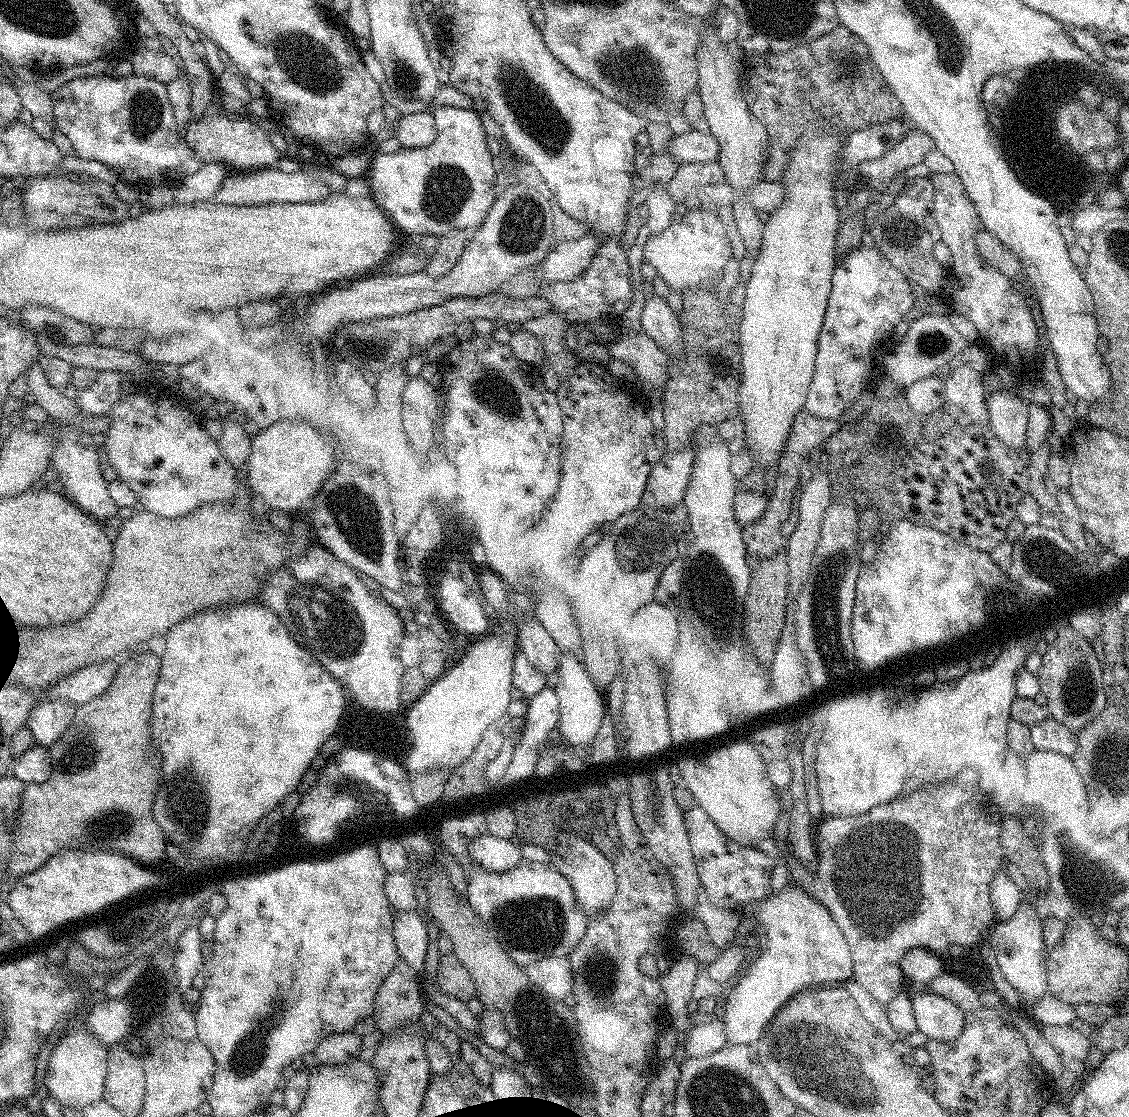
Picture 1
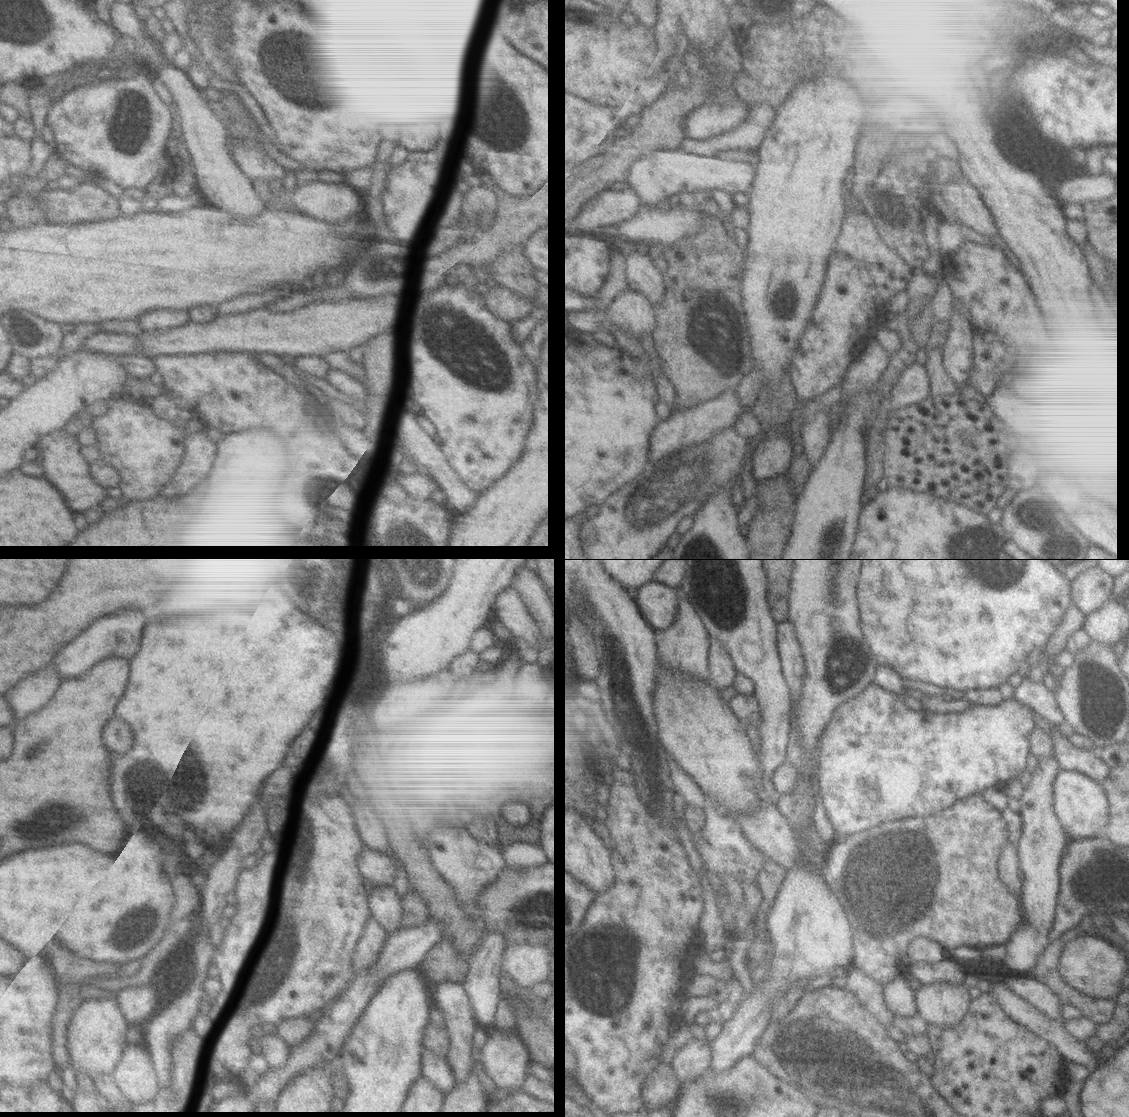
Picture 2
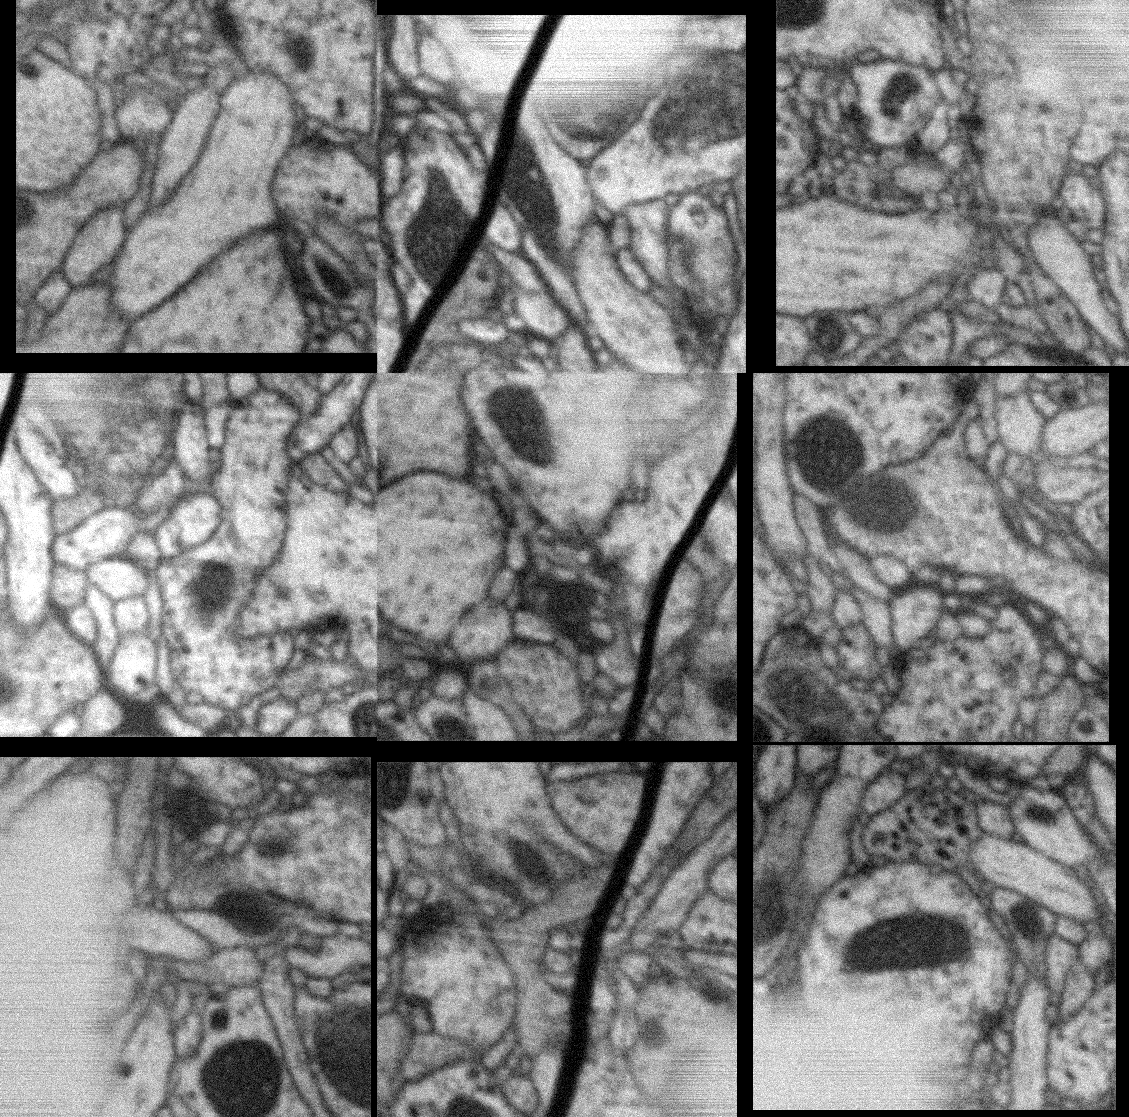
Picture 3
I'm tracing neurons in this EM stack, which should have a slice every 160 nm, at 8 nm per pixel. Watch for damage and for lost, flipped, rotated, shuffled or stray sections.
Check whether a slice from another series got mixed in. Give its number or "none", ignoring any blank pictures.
none

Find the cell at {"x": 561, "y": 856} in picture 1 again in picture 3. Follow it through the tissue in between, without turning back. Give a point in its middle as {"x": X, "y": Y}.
{"x": 190, "y": 448}

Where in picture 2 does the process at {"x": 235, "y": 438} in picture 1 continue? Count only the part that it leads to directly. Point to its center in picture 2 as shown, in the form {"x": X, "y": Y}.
{"x": 202, "y": 452}

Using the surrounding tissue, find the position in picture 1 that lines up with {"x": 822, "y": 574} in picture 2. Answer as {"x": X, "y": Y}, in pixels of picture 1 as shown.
{"x": 814, "y": 604}

